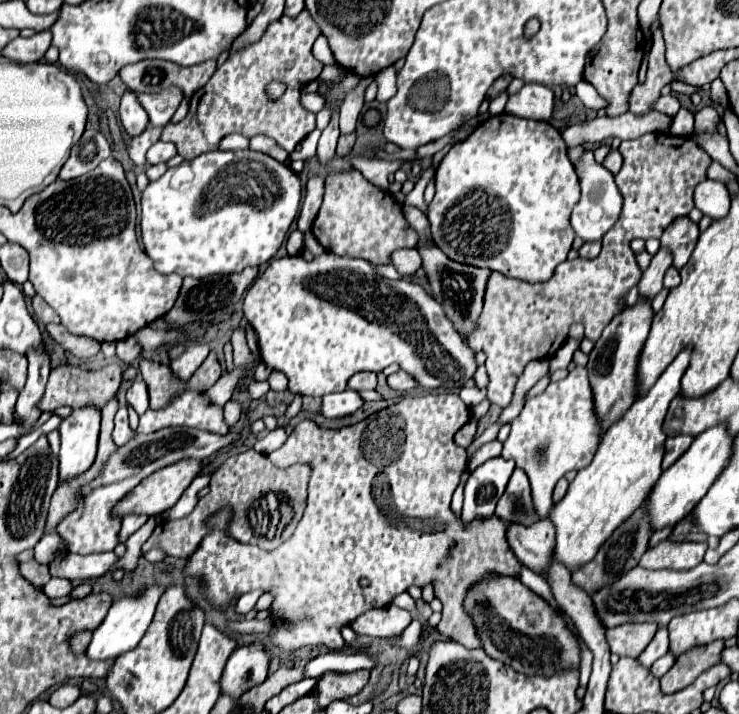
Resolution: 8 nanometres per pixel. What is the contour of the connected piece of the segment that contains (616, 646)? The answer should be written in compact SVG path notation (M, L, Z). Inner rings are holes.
M628 622L616 628L610 628L606 632L606 642L612 654L638 658L644 652L644 648L652 642L656 630L658 630L656 622L642 622L642 624Z

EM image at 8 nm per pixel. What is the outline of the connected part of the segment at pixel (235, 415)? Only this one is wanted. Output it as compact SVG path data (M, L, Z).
M231 400L224 406L224 419L228 426L232 427L240 418L241 406L238 402Z

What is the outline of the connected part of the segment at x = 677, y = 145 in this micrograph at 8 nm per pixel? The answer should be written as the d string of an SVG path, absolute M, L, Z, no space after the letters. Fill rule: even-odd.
M660 132L626 140L618 150L624 164L616 174L616 186L624 196L624 202L618 222L602 238L602 252L598 258L568 260L560 264L552 280L544 284L524 284L524 280L512 280L500 272L488 276L484 308L476 320L476 328L466 336L466 342L474 352L486 352L486 372L490 380L486 386L488 400L500 408L510 404L516 380L526 364L530 360L554 356L574 322L586 326L586 338L592 342L600 338L610 320L624 310L622 296L638 284L642 276L640 268L636 268L630 240L660 238L672 220L686 216L694 208L694 188L706 180L706 170L712 162L694 140L674 138Z

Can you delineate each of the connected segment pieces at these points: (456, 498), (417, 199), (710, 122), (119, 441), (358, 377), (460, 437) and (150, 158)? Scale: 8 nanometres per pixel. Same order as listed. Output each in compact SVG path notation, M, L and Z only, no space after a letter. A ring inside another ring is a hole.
M465 483L459 484L458 488L456 488L451 501L451 508L456 516L461 516L463 499L464 499L464 486Z
M428 168L428 170L420 176L420 180L418 180L416 186L414 186L414 190L412 190L410 194L406 194L404 204L414 206L414 208L418 208L418 210L422 210L422 212L426 214L426 212L428 212L428 210L426 210L428 204L424 202L424 188L426 188L426 184L430 182L430 178L432 178L432 168Z
M706 106L696 112L696 130L698 132L716 132L716 124L720 122L720 116L714 106Z
M120 406L120 410L116 412L116 418L114 418L112 440L114 440L116 446L122 446L122 444L126 444L132 436L134 436L134 432L132 432L130 426L128 426L128 412L126 412L126 406Z
M358 372L348 380L350 390L374 390L376 388L376 374L374 372Z
M470 420L466 426L462 426L462 428L456 432L456 444L462 446L462 448L468 448L470 442L474 440L476 428L478 428L478 422L476 422L476 420Z
M156 142L148 152L146 152L146 164L158 164L158 162L168 162L172 156L176 156L176 146L168 142Z

